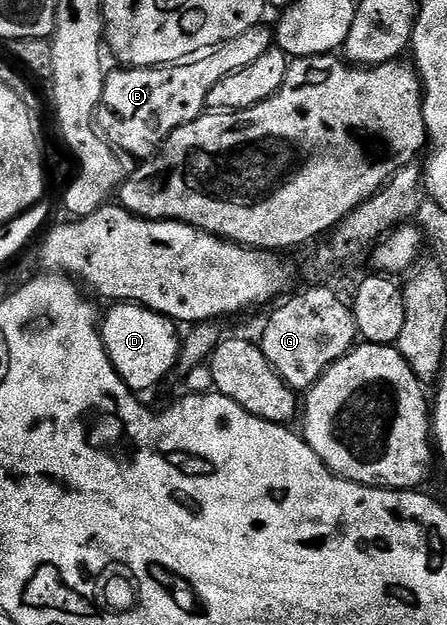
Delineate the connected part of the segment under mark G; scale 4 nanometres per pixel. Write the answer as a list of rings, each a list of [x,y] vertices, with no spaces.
[[[317,286],[302,298],[285,302],[269,318],[265,331],[259,337],[263,356],[275,368],[275,372],[295,392],[308,391],[317,383],[331,364],[335,364],[354,346],[359,335],[350,303],[345,302],[333,290]]]

